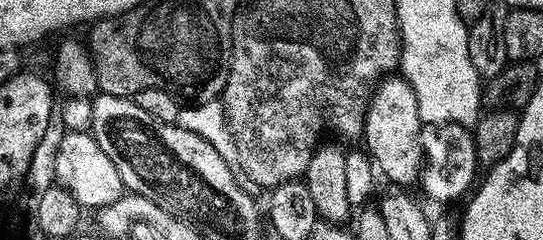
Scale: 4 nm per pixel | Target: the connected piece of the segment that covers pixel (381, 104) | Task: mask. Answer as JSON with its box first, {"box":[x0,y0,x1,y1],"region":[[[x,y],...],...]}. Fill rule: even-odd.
{"box":[363,76,423,188],"region":[[[388,76],[377,85],[364,113],[363,145],[370,155],[375,169],[384,174],[400,188],[408,188],[420,177],[423,165],[423,150],[420,144],[422,123],[418,100],[411,84],[400,76]]]}

